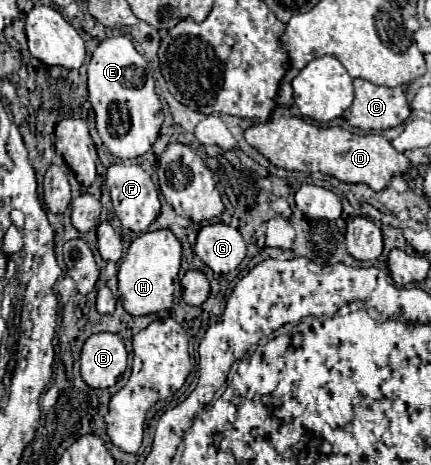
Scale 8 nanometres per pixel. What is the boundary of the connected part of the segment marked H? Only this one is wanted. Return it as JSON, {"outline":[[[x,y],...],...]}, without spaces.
{"outline":[[[169,229],[161,231],[147,231],[139,235],[123,263],[119,265],[119,297],[127,313],[131,315],[149,315],[173,305],[173,283],[178,281],[179,263],[181,263],[181,243]]]}

